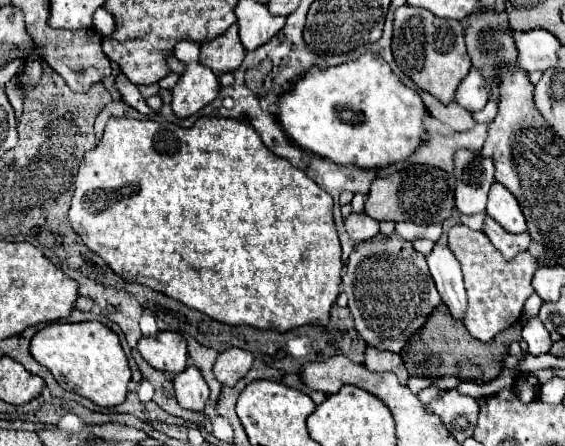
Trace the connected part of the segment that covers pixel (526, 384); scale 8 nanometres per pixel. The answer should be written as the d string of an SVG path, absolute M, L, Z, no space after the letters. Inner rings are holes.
M523 375L519 379L519 385L515 385L515 391L527 403L527 401L537 399L537 385L539 385L539 381L533 375Z

